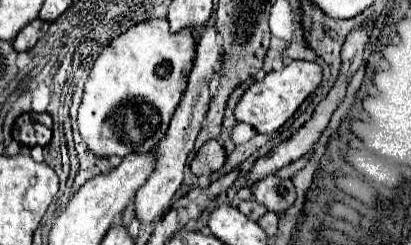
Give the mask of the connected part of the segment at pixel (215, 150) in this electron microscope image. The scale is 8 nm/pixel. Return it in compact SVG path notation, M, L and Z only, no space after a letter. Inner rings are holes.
M207 140L207 142L199 148L197 156L193 158L193 162L191 162L191 172L193 172L195 176L201 176L201 174L209 176L211 172L217 172L217 170L225 164L225 158L227 158L225 148L223 148L217 140Z

